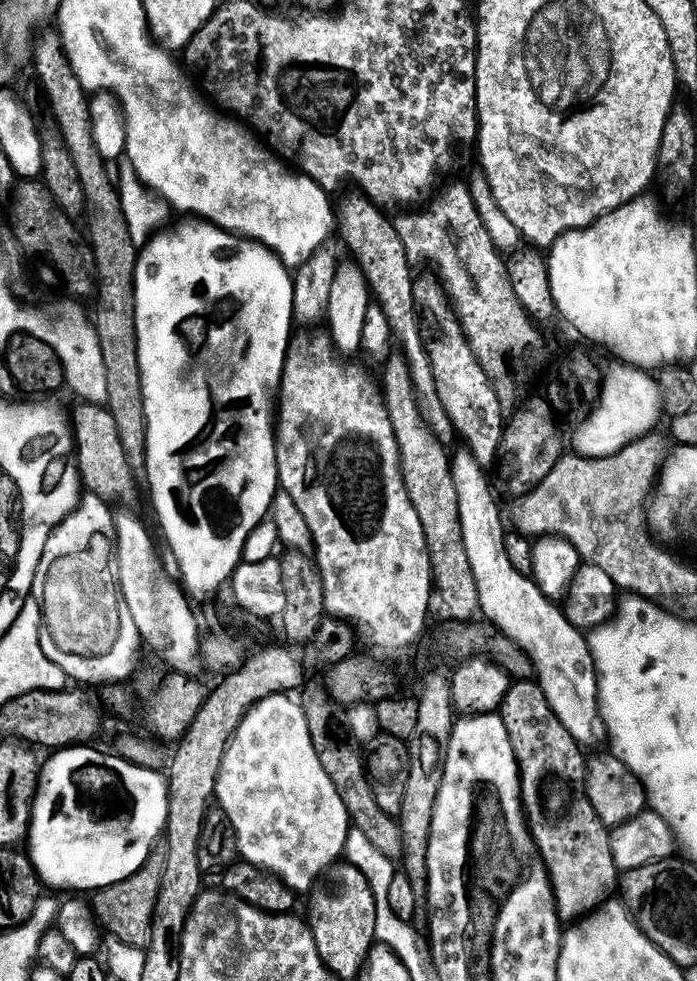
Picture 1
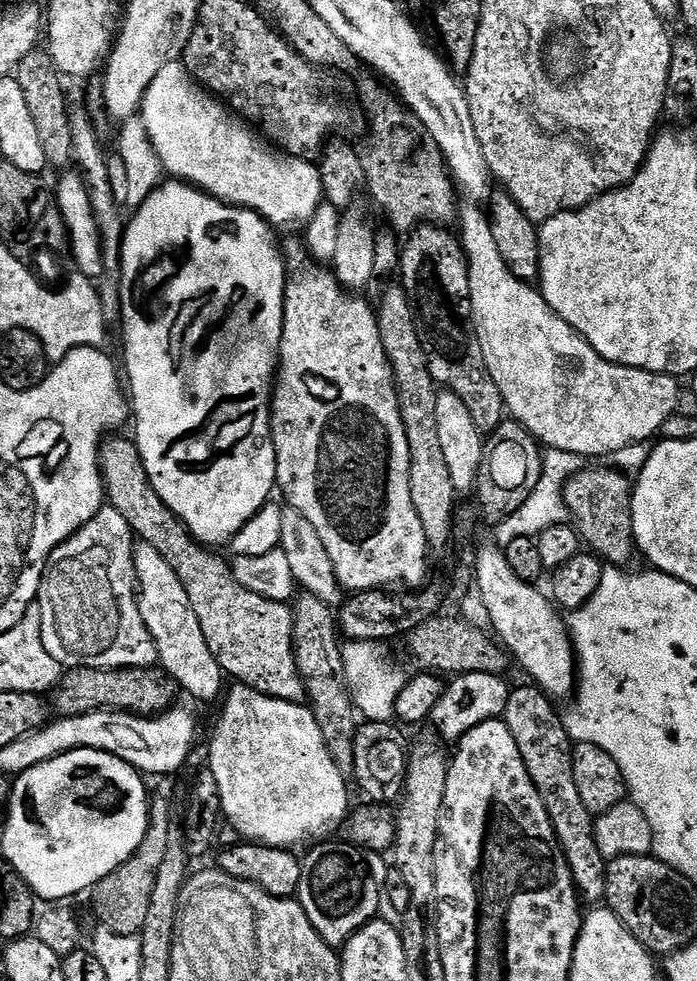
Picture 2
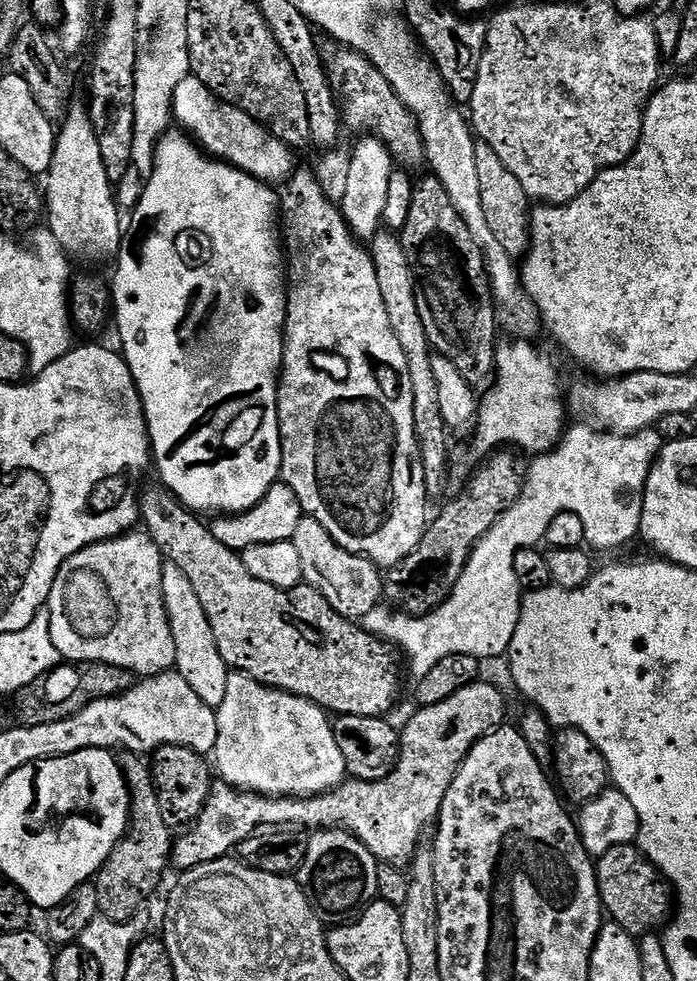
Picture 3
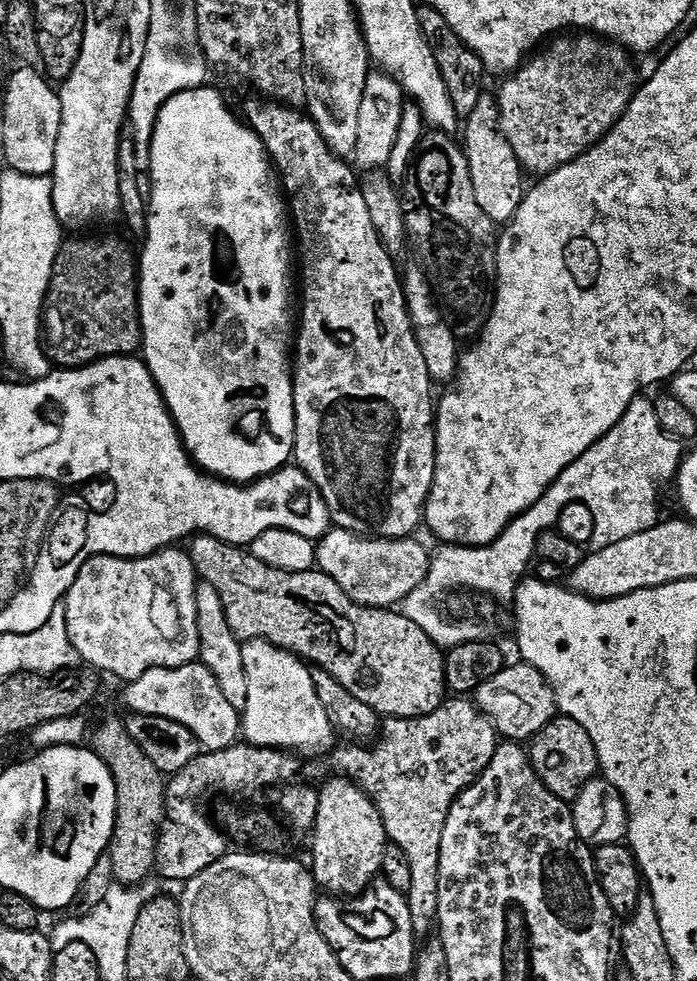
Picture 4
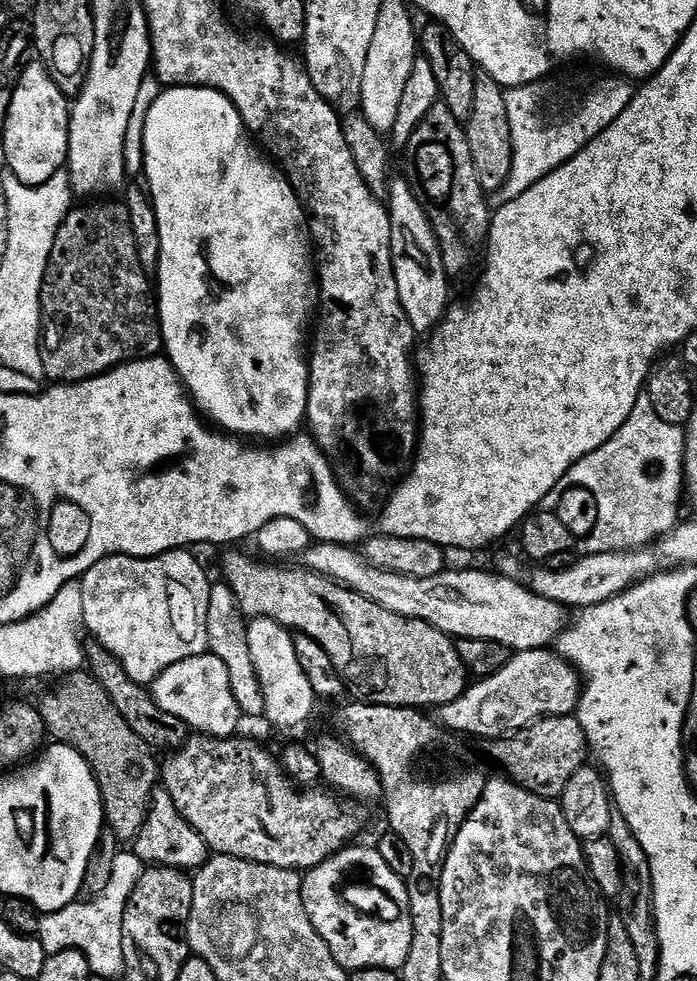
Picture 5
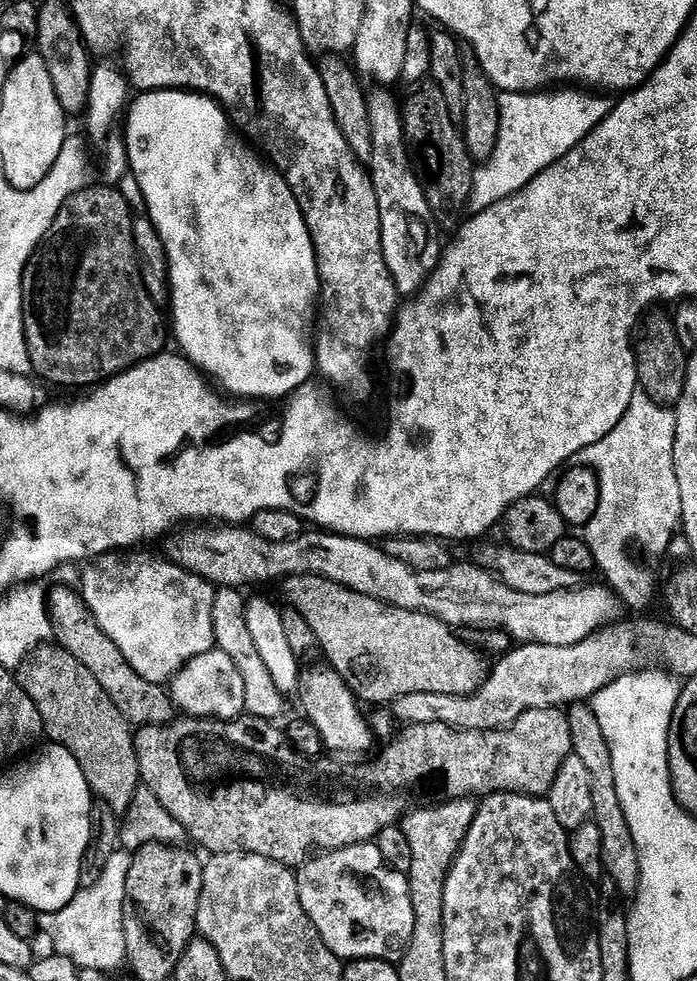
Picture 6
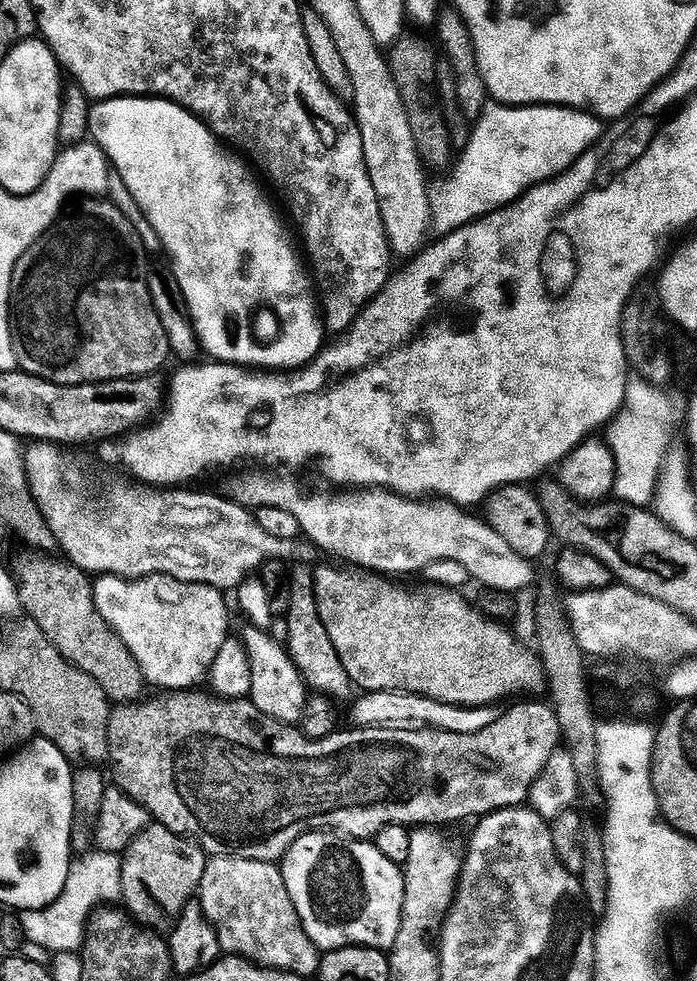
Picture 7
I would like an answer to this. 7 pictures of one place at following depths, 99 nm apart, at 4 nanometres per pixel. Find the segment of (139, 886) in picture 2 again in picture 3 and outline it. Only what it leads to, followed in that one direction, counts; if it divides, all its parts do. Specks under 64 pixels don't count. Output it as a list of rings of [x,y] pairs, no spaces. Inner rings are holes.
[[[121,751],[118,756],[120,773],[124,775],[124,781],[128,787],[128,831],[124,837],[116,843],[114,850],[106,858],[106,862],[100,867],[94,877],[97,888],[99,915],[116,923],[126,924],[136,918],[136,913],[145,907],[147,900],[156,892],[164,871],[170,868],[172,847],[174,841],[173,829],[166,826],[166,818],[162,818],[162,806],[158,802],[158,790],[154,786],[152,769],[144,764],[135,752]]]

